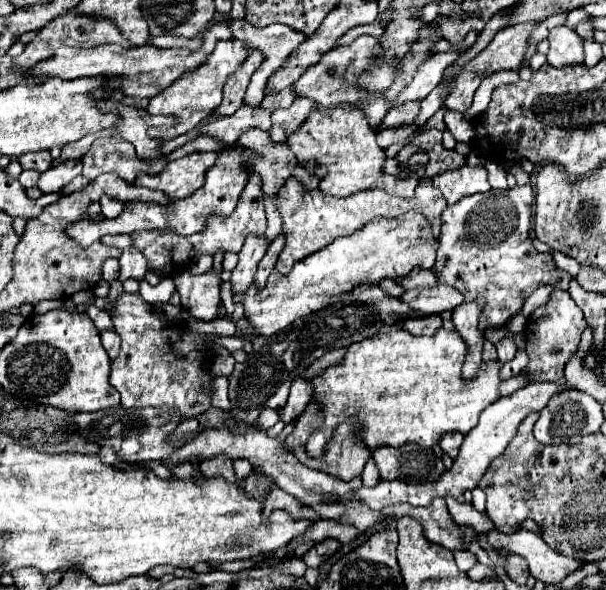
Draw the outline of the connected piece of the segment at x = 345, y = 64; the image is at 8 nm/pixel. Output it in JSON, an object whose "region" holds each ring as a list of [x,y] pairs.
{"region":[[[361,35],[357,37],[351,45],[343,45],[343,47],[335,47],[331,51],[327,51],[323,55],[323,59],[315,65],[311,65],[295,83],[293,83],[293,91],[297,97],[307,97],[317,101],[321,107],[331,107],[337,105],[341,101],[357,101],[359,97],[367,97],[373,95],[369,91],[359,89],[357,77],[361,75],[361,71],[369,69],[369,65],[373,63],[375,57],[379,57],[381,47],[379,47],[379,37],[373,35]]]}

